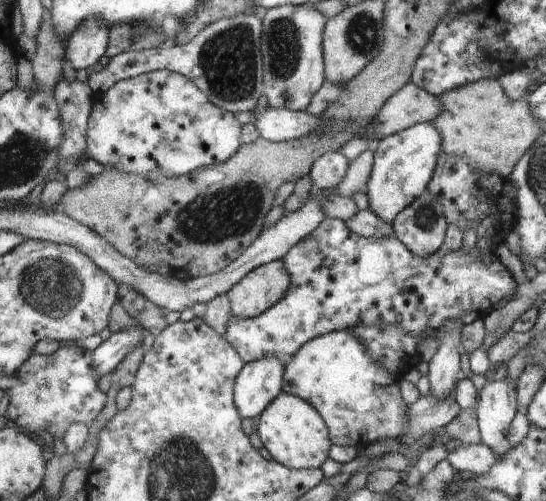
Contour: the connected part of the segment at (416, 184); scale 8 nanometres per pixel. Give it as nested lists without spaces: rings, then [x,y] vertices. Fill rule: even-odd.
[[[431,122],[416,123],[384,137],[373,146],[373,150],[373,173],[365,187],[370,211],[382,221],[392,224],[410,203],[429,188],[437,169],[437,160],[442,153],[442,135]]]

